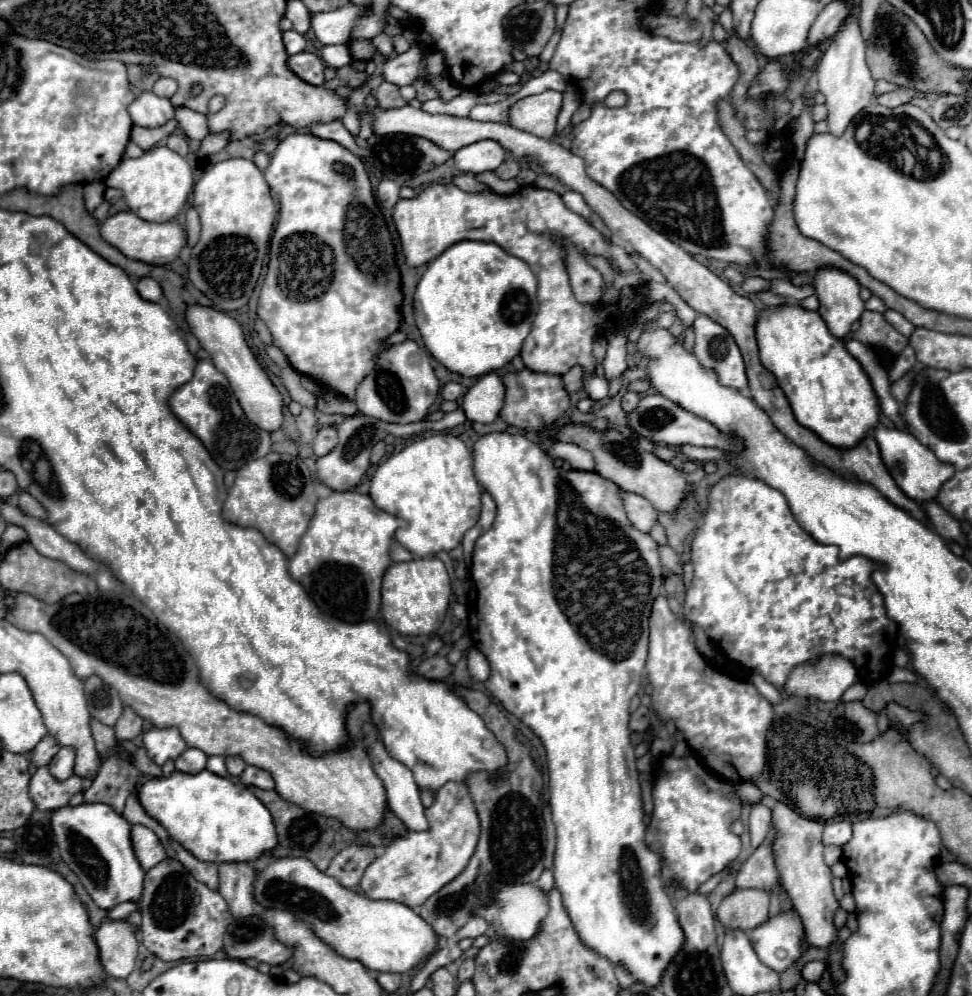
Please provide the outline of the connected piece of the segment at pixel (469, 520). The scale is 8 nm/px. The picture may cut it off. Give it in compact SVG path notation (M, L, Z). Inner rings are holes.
M433 435L391 455L377 467L369 495L379 509L405 523L397 529L395 539L415 557L455 549L481 511L481 485L473 473L473 455L455 435Z

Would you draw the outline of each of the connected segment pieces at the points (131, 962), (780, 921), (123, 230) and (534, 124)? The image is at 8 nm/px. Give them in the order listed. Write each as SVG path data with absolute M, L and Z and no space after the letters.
M103 919L99 931L95 933L99 947L99 961L107 977L127 979L135 967L137 957L137 939L135 931L127 921L109 921Z
M783 911L747 935L761 963L777 973L787 971L801 957L799 941L803 935L803 923L797 913Z
M131 211L115 213L115 215L107 217L105 221L101 221L99 223L99 233L109 245L119 249L125 257L135 259L135 261L143 261L143 263L149 263L149 265L167 265L167 263L175 261L179 257L179 251L187 243L183 229L175 221L149 223L149 221L139 219Z
M551 89L539 95L519 99L509 111L509 125L533 135L551 137L555 133L561 105L563 93Z

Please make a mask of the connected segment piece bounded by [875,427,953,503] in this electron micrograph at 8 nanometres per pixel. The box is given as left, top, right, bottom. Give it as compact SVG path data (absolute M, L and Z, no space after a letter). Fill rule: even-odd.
M877 427L875 439L877 439L879 449L881 449L881 459L887 465L887 469L891 471L899 489L903 493L907 493L907 497L911 497L919 503L933 501L937 497L937 491L941 489L941 485L953 477L953 467L949 467L949 463L941 463L933 455L933 451L929 451L929 447L921 445L911 433L905 433L901 429Z

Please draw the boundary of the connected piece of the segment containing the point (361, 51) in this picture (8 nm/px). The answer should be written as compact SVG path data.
M353 41L353 43L349 43L349 49L351 49L351 55L355 59L361 59L361 61L371 59L373 51L375 51L375 47L373 47L371 41Z

